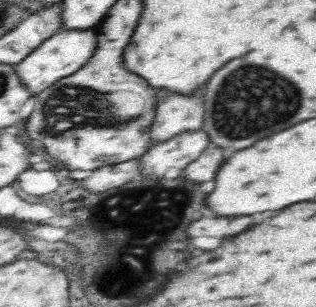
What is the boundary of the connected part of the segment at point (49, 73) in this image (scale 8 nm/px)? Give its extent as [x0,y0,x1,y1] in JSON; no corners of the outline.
[16,25,100,95]

